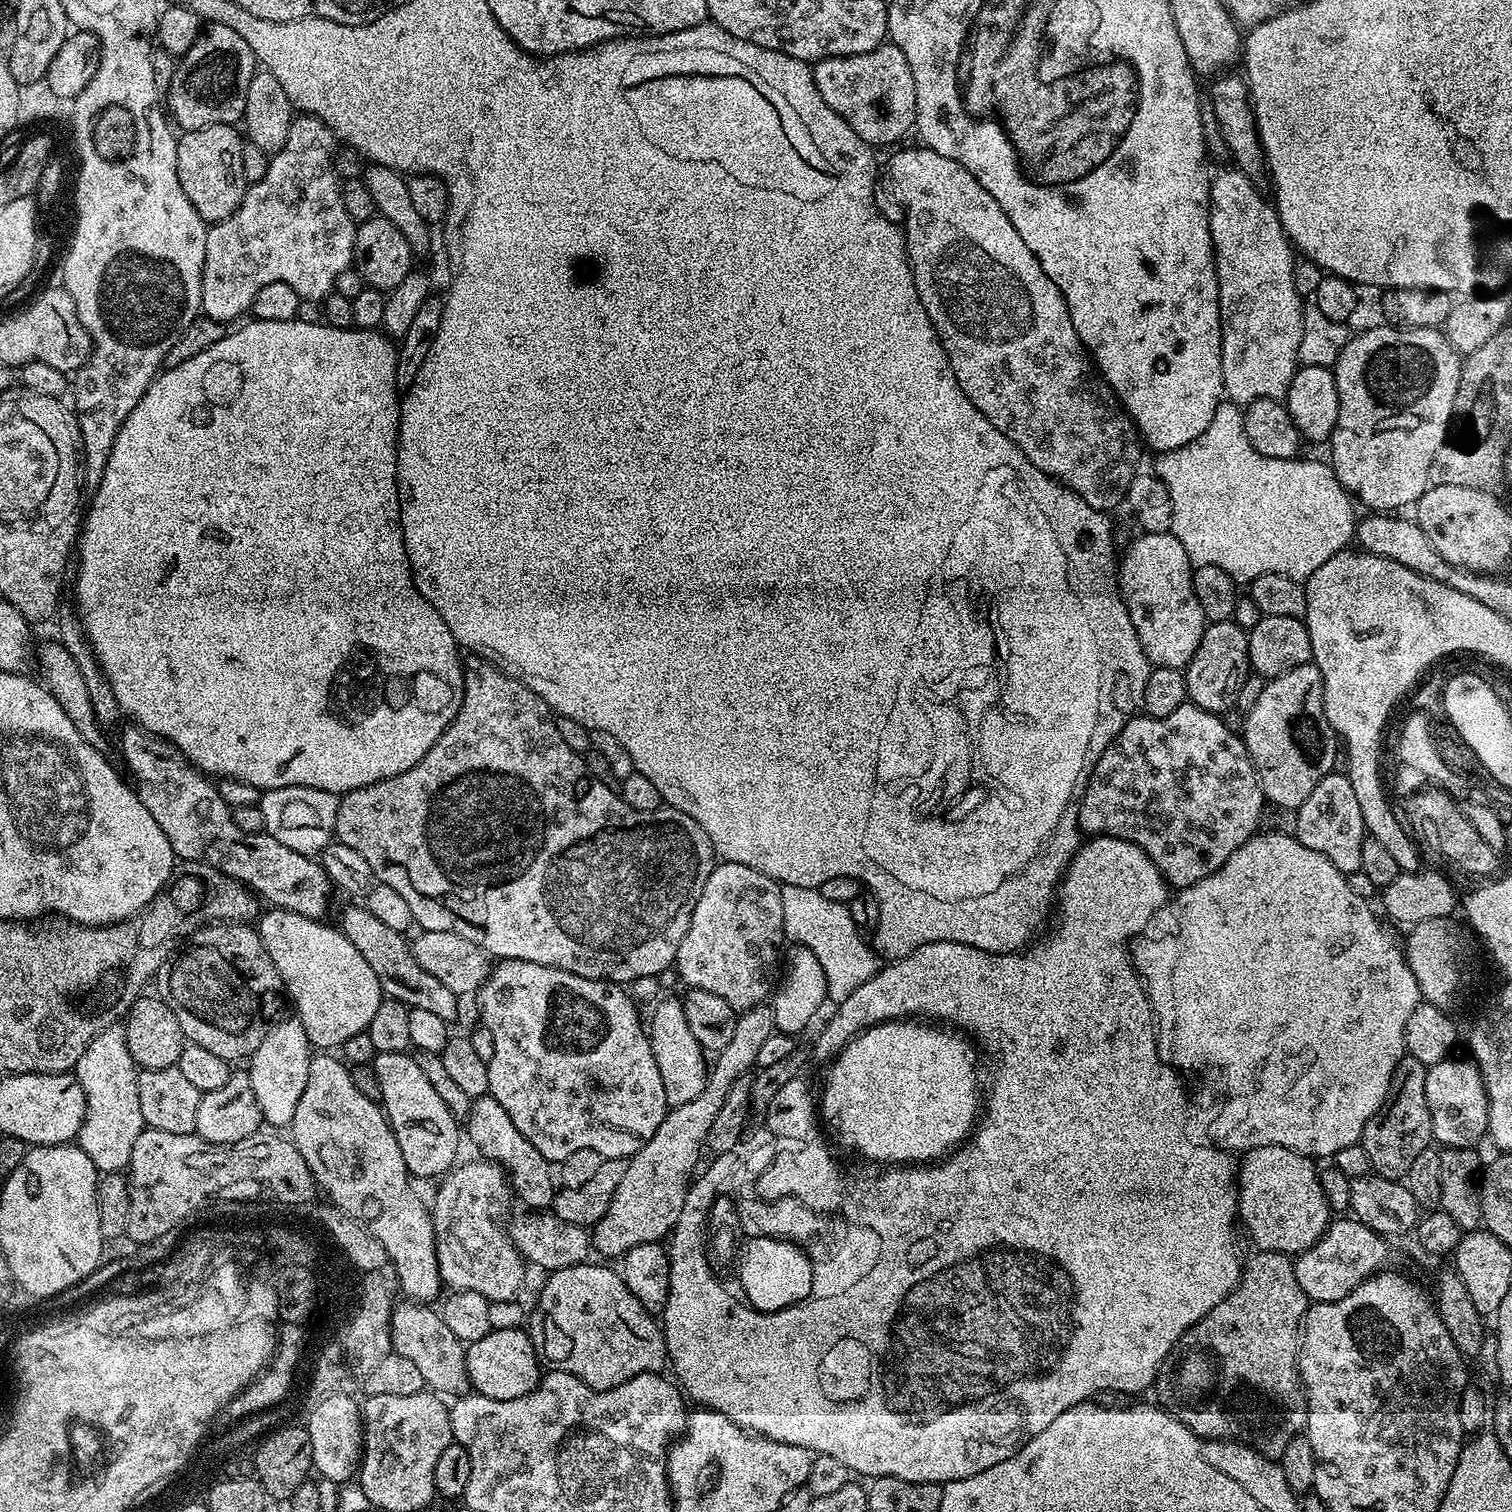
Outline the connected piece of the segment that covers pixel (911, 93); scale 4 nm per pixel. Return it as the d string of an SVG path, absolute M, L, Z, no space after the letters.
M891 42L879 44L874 50L866 54L853 56L835 56L825 60L815 61L811 65L812 77L818 86L818 94L844 119L850 126L853 136L864 141L865 144L879 146L879 144L899 145L904 135L913 131L916 123L916 91L914 90L914 74L910 74L910 62L906 62L906 54L898 50L898 46Z

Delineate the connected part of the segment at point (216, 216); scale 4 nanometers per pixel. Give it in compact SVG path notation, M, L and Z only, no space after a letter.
M215 124L214 126L202 126L198 130L184 132L176 141L176 165L178 166L178 182L182 182L182 190L186 198L198 210L200 217L209 225L230 218L234 210L242 202L246 191L246 183L243 176L242 160L243 148L246 140L239 127L230 124Z

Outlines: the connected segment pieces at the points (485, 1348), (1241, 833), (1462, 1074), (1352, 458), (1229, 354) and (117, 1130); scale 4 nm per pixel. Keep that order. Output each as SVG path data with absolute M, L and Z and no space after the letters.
M523 1327L496 1329L478 1342L467 1345L464 1350L469 1385L479 1395L495 1400L522 1398L530 1394L540 1383L542 1361L534 1350L532 1337Z
M1185 702L1174 710L1174 714L1166 714L1166 718L1154 718L1147 714L1137 714L1128 721L1126 727L1118 734L1118 738L1109 744L1108 749L1101 754L1091 765L1086 776L1086 783L1083 785L1084 797L1080 800L1080 816L1078 815L1078 827L1081 833L1092 836L1113 836L1122 838L1126 842L1134 842L1158 866L1158 870L1168 881L1173 889L1183 890L1214 874L1242 846L1251 836L1257 835L1261 827L1261 816L1266 809L1264 791L1256 777L1256 768L1252 765L1252 759L1248 757L1248 751L1243 739L1237 733L1225 726L1223 719L1217 713L1202 710L1198 705Z
M1456 1059L1431 1065L1426 1074L1426 1102L1430 1106L1432 1138L1444 1148L1476 1148L1488 1136L1488 1095L1476 1061Z
M1383 326L1384 328L1368 328L1365 332L1353 335L1345 343L1344 348L1338 354L1334 371L1336 374L1336 385L1338 386L1338 422L1332 431L1330 447L1332 447L1332 458L1330 465L1336 472L1337 480L1345 491L1351 494L1357 501L1362 503L1376 514L1392 514L1396 508L1404 508L1415 505L1422 493L1430 486L1428 475L1430 466L1434 462L1434 454L1443 446L1444 441L1449 439L1452 426L1452 411L1454 410L1454 398L1458 394L1458 382L1460 381L1460 365L1462 357L1460 353L1450 346L1443 331L1439 328L1397 328L1395 326Z
M1227 167L1210 180L1210 234L1220 291L1222 378L1224 396L1231 403L1247 406L1256 400L1287 397L1300 359L1305 305L1294 286L1294 252L1273 201L1256 190L1257 185L1241 168Z
M123 1027L102 1030L102 1034L98 1034L86 1050L82 1050L82 1058L78 1058L74 1075L88 1103L88 1115L80 1127L78 1147L90 1158L90 1162L94 1162L97 1173L123 1173L130 1162L134 1141L146 1127L142 1106L138 1102L138 1066L126 1046Z

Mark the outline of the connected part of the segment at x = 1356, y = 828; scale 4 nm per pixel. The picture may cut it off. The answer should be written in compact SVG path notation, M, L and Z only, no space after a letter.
M1333 770L1314 786L1306 802L1296 809L1297 830L1295 838L1302 846L1322 854L1322 858L1330 858L1334 866L1345 874L1358 872L1362 866L1362 842L1366 838L1362 810L1354 798L1354 786L1350 786L1350 778L1343 771Z

